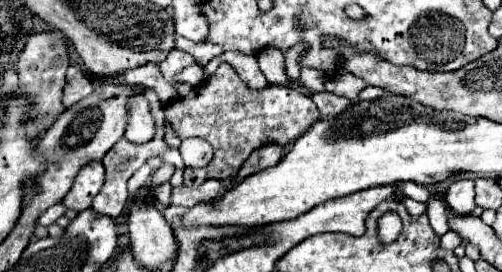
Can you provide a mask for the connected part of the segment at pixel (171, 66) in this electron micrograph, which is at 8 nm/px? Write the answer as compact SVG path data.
M172 49L172 51L168 53L168 57L166 57L158 67L160 67L160 73L164 75L164 79L166 79L174 89L178 89L180 83L174 79L174 75L178 75L184 67L188 67L188 65L192 65L192 63L196 63L196 59L194 59L190 53L180 51L180 49Z

